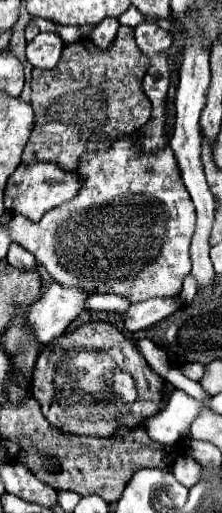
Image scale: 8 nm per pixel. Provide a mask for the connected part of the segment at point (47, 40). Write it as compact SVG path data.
M38 33L26 45L26 59L32 63L32 67L52 69L60 59L62 47L64 43L56 33Z

